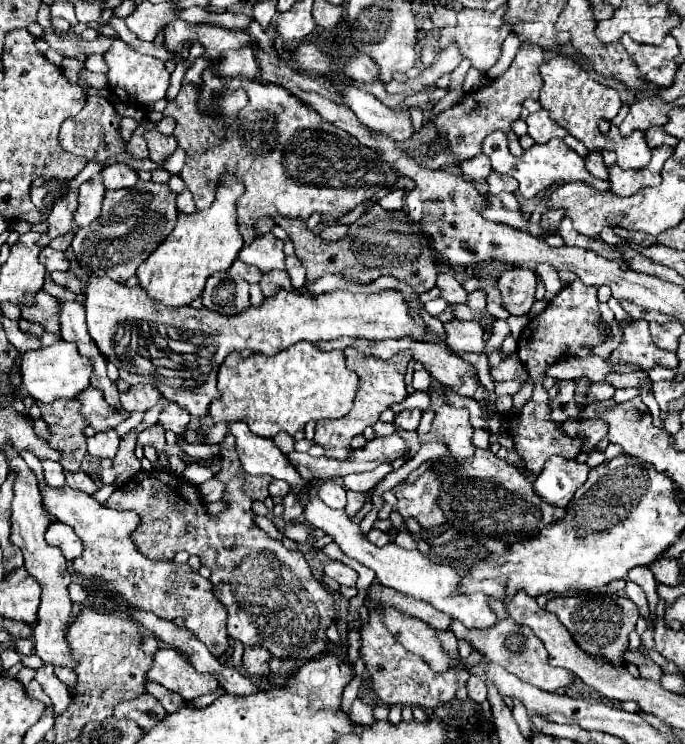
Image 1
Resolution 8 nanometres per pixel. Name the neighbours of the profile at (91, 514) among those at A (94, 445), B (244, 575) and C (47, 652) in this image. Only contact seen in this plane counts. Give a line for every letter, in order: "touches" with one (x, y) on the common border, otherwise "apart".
A: apart
B: touches (135, 531)
C: touches (41, 494)

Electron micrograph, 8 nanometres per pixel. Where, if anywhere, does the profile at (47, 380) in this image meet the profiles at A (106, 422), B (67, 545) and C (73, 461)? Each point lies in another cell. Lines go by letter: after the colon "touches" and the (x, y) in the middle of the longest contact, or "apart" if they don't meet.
A: touches (80, 392)
B: apart
C: touches (55, 400)

